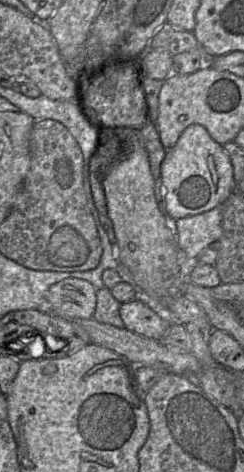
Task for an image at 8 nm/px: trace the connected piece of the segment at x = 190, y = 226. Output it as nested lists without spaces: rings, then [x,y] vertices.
[[[222,206],[175,220],[177,246],[187,260],[197,260],[200,252],[222,234]]]

